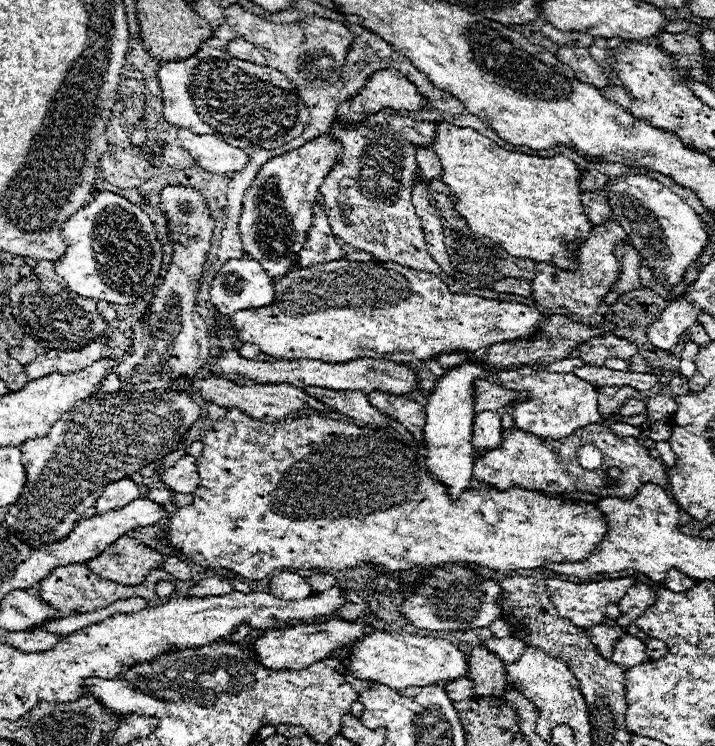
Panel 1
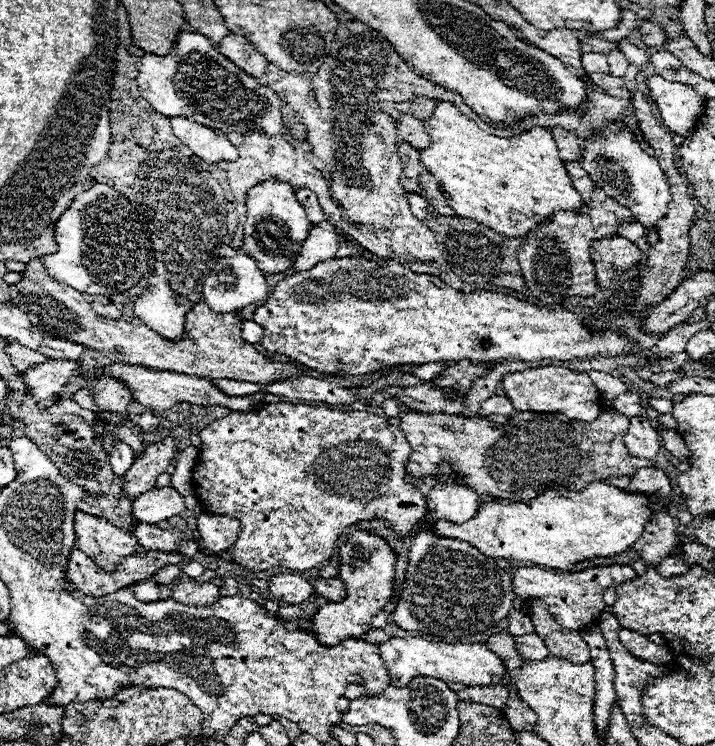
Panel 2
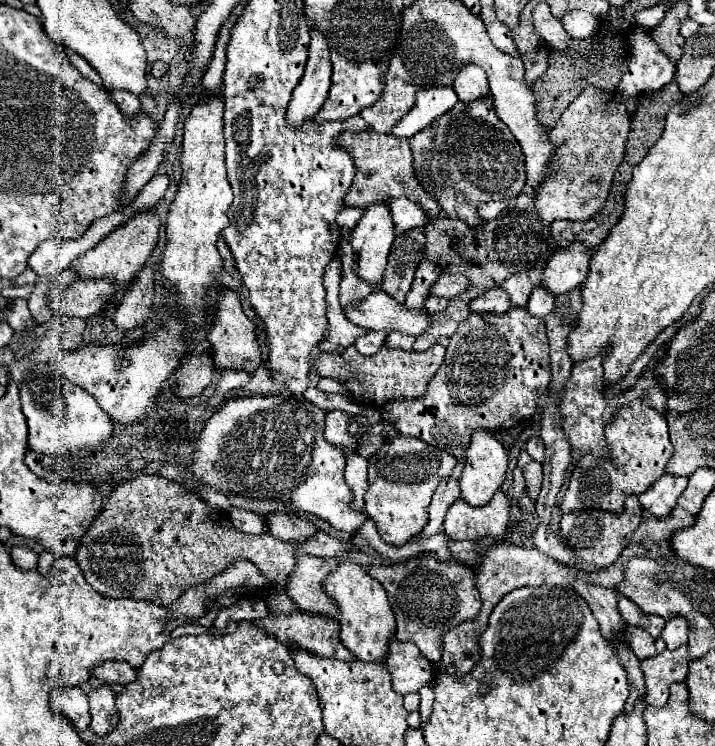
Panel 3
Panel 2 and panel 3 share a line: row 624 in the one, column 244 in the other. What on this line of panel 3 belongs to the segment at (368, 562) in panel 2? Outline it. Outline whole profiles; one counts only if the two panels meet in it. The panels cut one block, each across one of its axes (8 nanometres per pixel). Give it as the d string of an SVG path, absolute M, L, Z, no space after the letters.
M222 290L216 298L216 312L208 330L208 342L212 346L212 362L220 370L246 370L254 372L262 364L260 346L256 342L256 326L242 310L240 298L234 290Z

